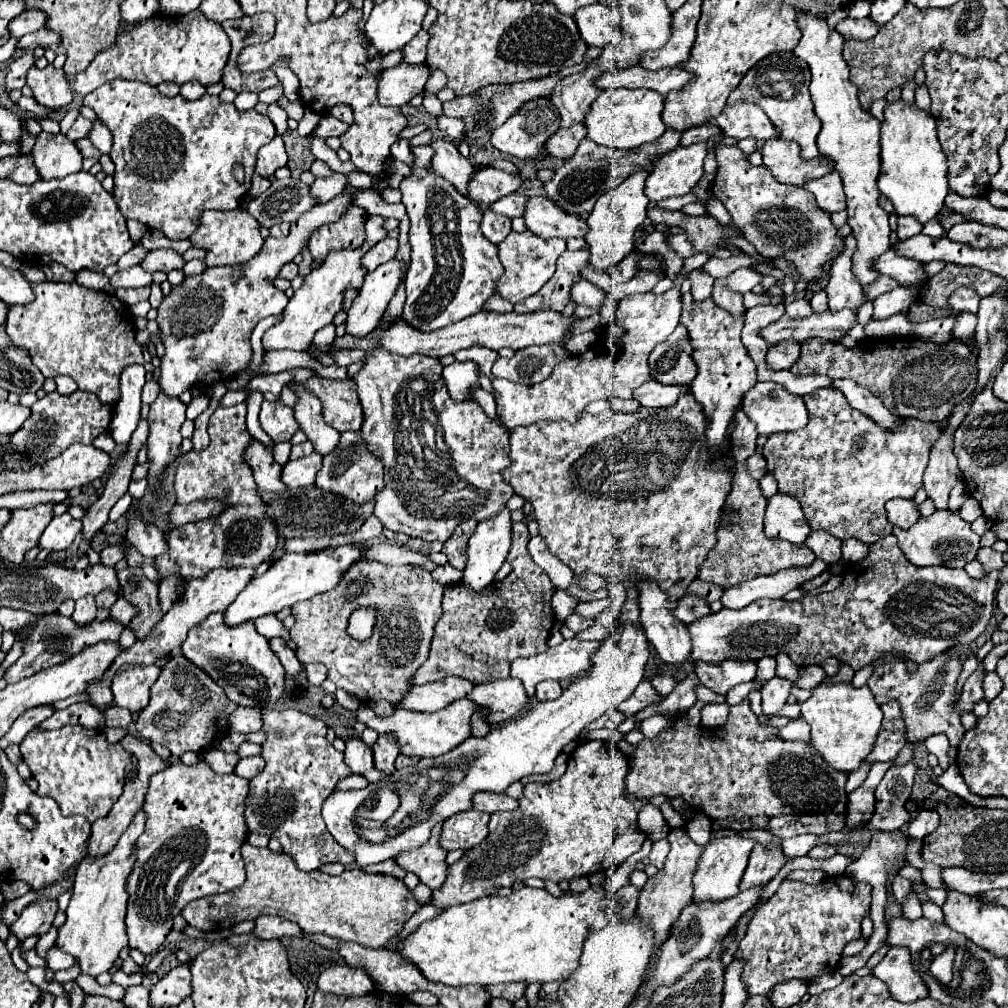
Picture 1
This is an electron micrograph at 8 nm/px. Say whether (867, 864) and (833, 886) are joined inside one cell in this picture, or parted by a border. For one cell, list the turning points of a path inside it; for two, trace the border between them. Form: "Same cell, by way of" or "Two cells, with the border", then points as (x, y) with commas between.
Two cells, with the border (845, 874), (849, 875), (850, 877), (853, 877), (856, 881), (870, 882), (870, 885), (872, 885), (873, 891), (871, 894), (871, 907), (869, 915)

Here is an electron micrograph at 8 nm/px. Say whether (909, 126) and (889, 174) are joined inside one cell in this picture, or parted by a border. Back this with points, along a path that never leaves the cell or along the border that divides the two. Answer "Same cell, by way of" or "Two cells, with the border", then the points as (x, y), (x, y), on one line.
Same cell, by way of (913, 146), (893, 168)

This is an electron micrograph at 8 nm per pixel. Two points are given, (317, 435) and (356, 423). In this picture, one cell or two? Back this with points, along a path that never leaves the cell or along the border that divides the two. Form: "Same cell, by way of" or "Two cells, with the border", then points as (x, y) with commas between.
Two cells, with the border (304, 384), (306, 389), (314, 393), (322, 402), (324, 421), (340, 433)

